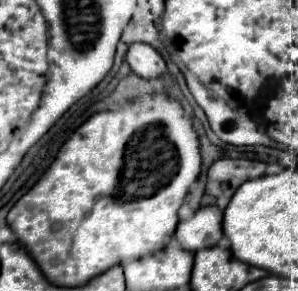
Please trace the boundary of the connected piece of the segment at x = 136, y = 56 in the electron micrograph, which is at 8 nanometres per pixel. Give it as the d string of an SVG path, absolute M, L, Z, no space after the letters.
M131 44L127 52L127 62L137 76L147 80L159 78L167 72L165 60L161 58L161 54L147 44Z

